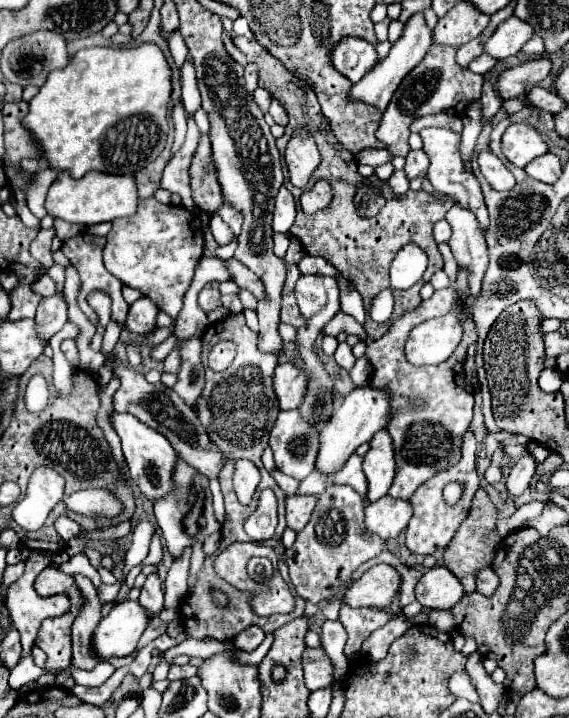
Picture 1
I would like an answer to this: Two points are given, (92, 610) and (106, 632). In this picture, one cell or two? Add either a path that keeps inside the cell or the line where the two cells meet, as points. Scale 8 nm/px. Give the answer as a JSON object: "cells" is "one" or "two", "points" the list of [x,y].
{"cells":"two","points":[[101,661],[100,657],[96,656],[96,654],[93,653],[92,634],[95,633],[96,626],[99,626],[99,623],[103,618]]}

